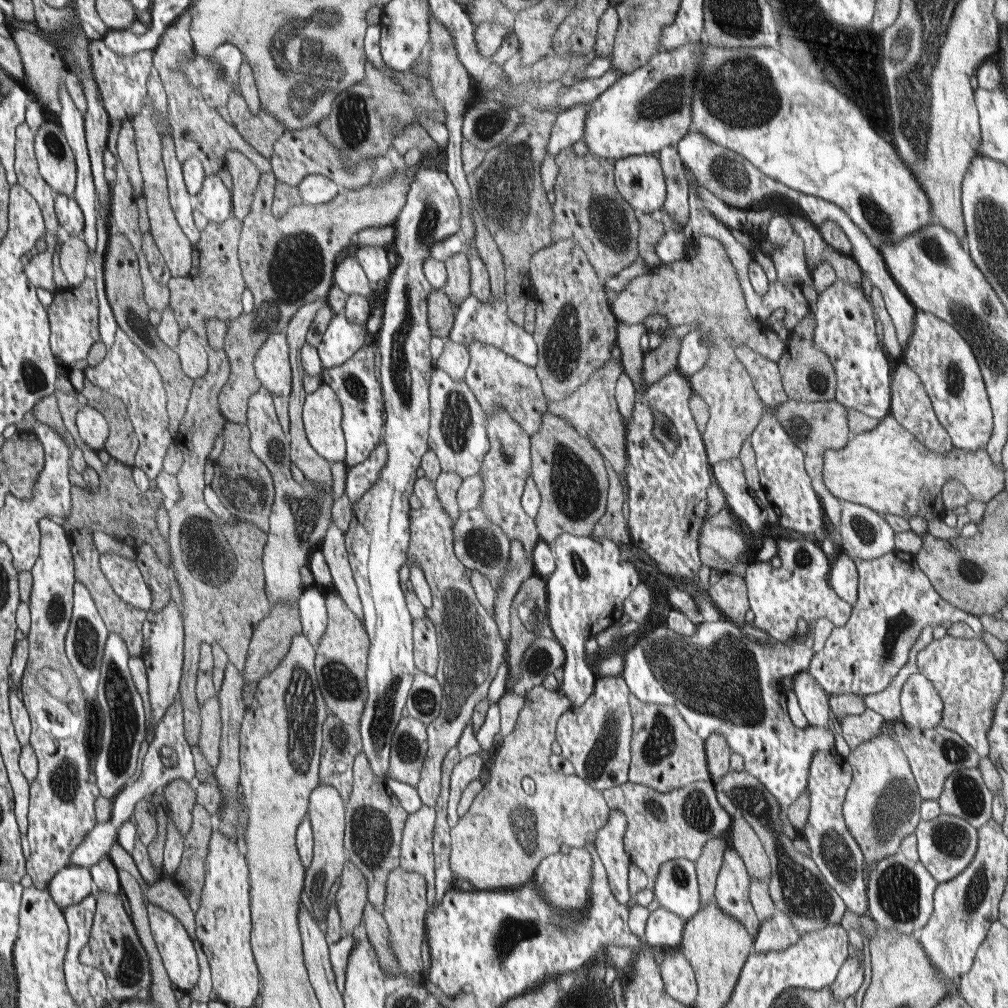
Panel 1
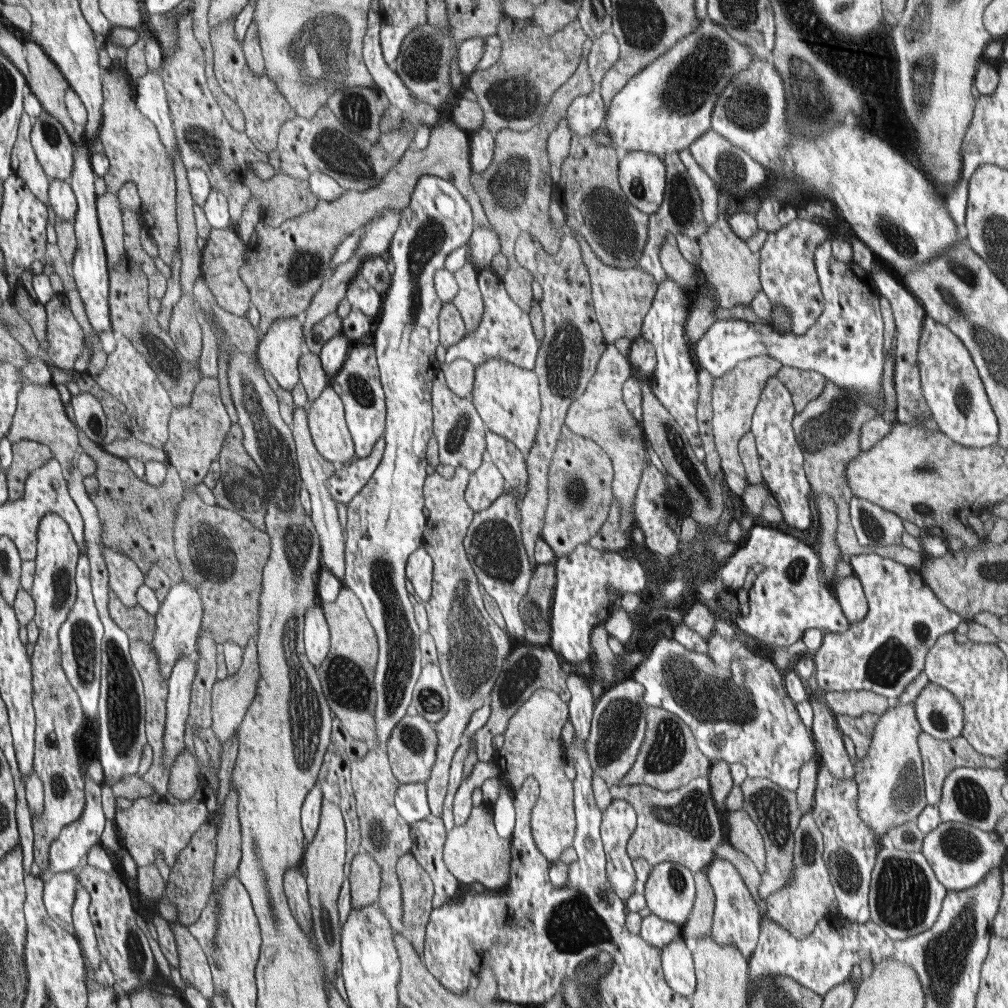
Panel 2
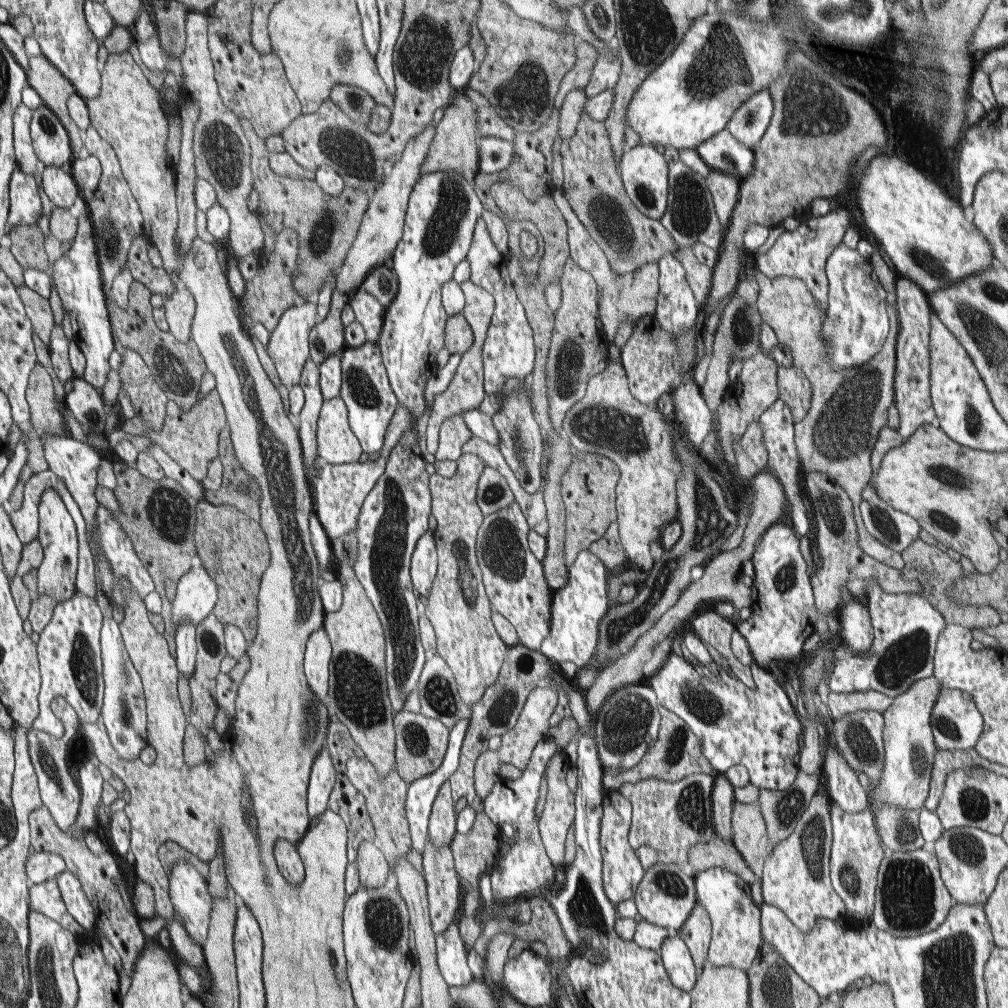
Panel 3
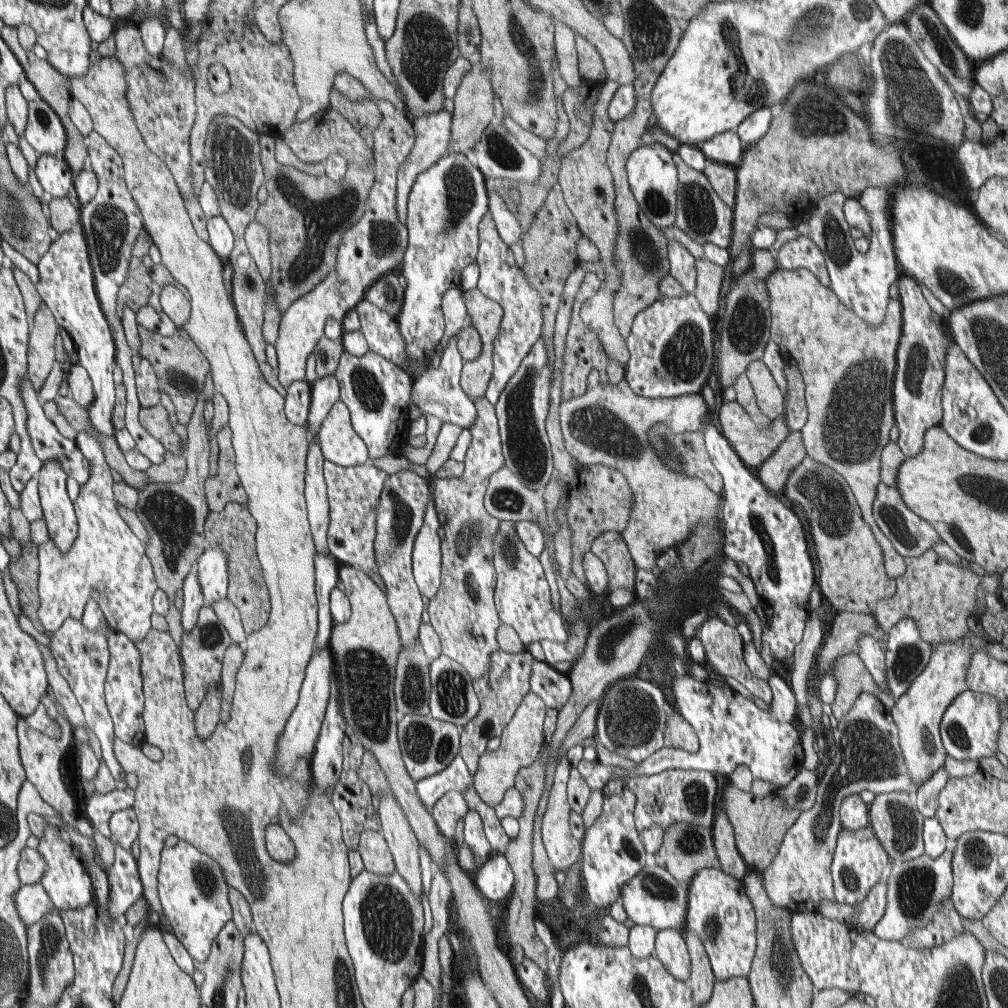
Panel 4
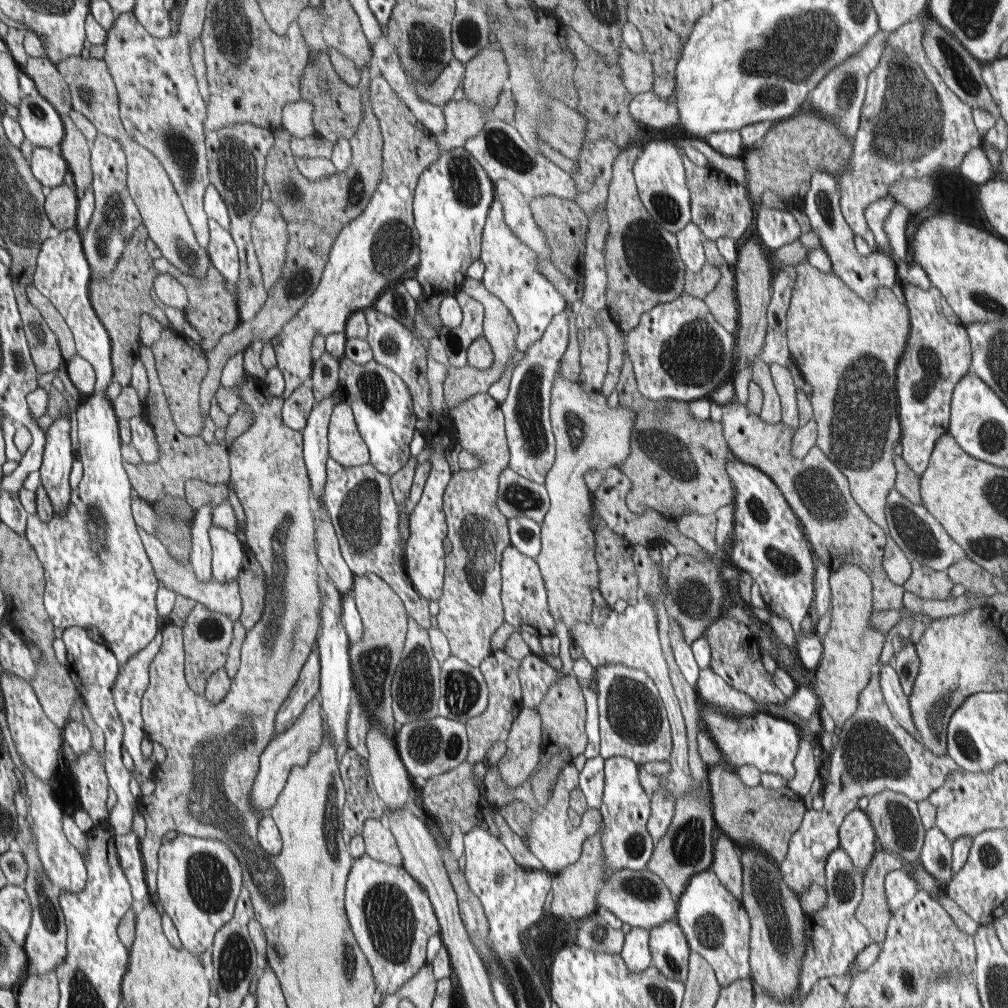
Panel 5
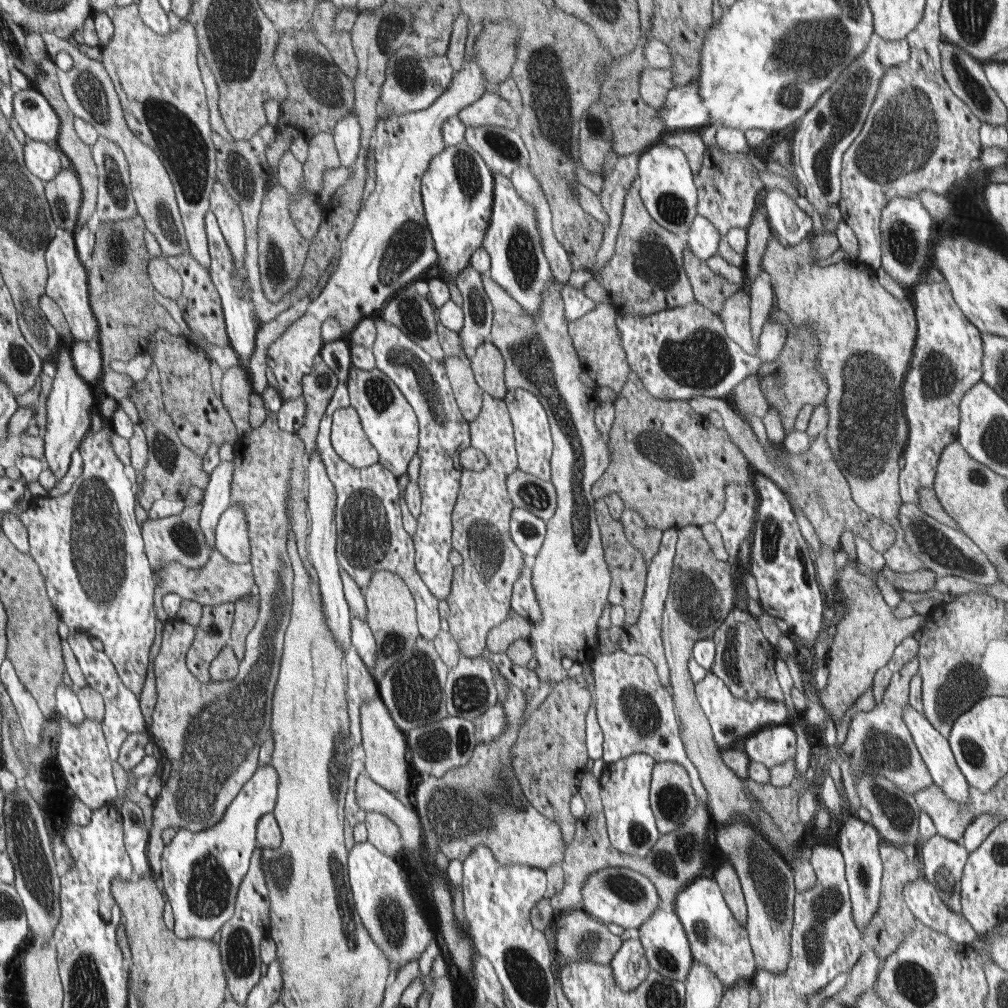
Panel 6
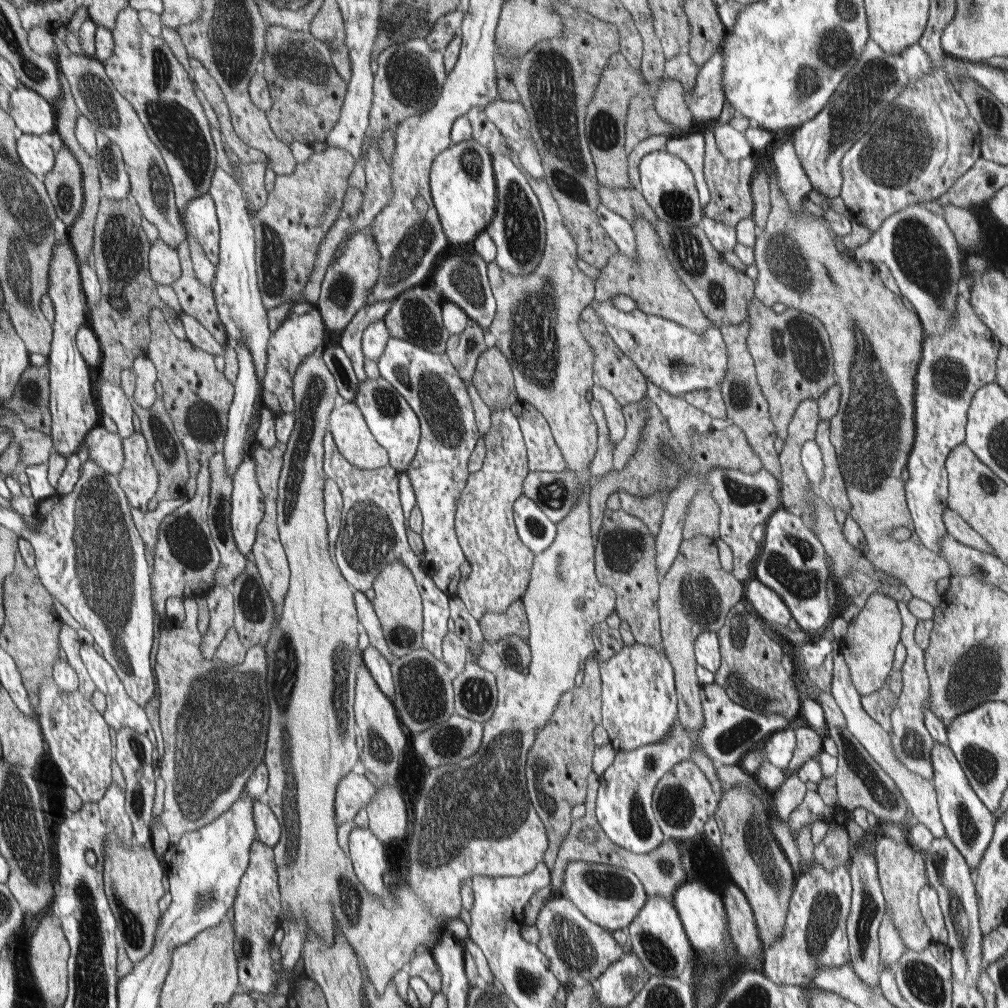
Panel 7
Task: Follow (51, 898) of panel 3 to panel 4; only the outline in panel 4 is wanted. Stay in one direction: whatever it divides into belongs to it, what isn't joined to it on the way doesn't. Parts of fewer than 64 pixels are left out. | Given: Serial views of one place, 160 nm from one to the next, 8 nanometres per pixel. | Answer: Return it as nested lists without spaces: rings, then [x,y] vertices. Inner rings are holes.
[[[42,884],[25,885],[13,896],[15,909],[25,926],[37,923],[44,914],[56,909]]]

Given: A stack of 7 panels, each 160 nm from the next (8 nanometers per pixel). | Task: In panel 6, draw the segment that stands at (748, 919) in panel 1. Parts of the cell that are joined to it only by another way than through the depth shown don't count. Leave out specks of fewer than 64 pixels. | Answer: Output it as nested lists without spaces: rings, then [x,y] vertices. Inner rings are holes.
[[[696,878],[682,889],[675,900],[678,915],[687,934],[694,961],[705,964],[730,988],[738,982],[752,980],[758,968],[746,929],[734,918],[715,880]]]

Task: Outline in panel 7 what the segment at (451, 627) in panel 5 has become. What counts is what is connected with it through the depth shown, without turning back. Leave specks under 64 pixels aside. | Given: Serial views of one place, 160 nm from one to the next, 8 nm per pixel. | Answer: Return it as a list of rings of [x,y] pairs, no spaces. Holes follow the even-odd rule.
[[[490,409],[492,426],[482,435],[486,445],[486,456],[478,472],[469,473],[469,477],[457,502],[455,512],[456,538],[471,564],[472,572],[457,584],[456,596],[462,599],[469,613],[477,620],[485,612],[503,613],[515,600],[521,599],[528,588],[535,552],[524,546],[518,538],[513,515],[514,501],[523,495],[523,482],[529,473],[528,453],[518,417],[511,409]]]

